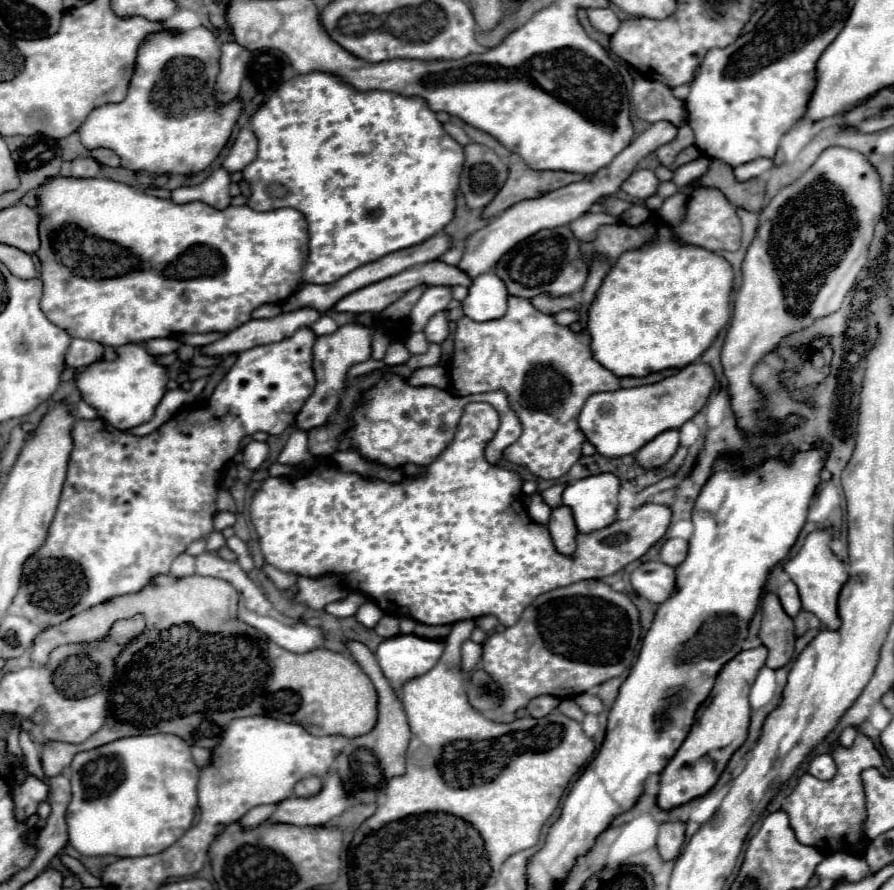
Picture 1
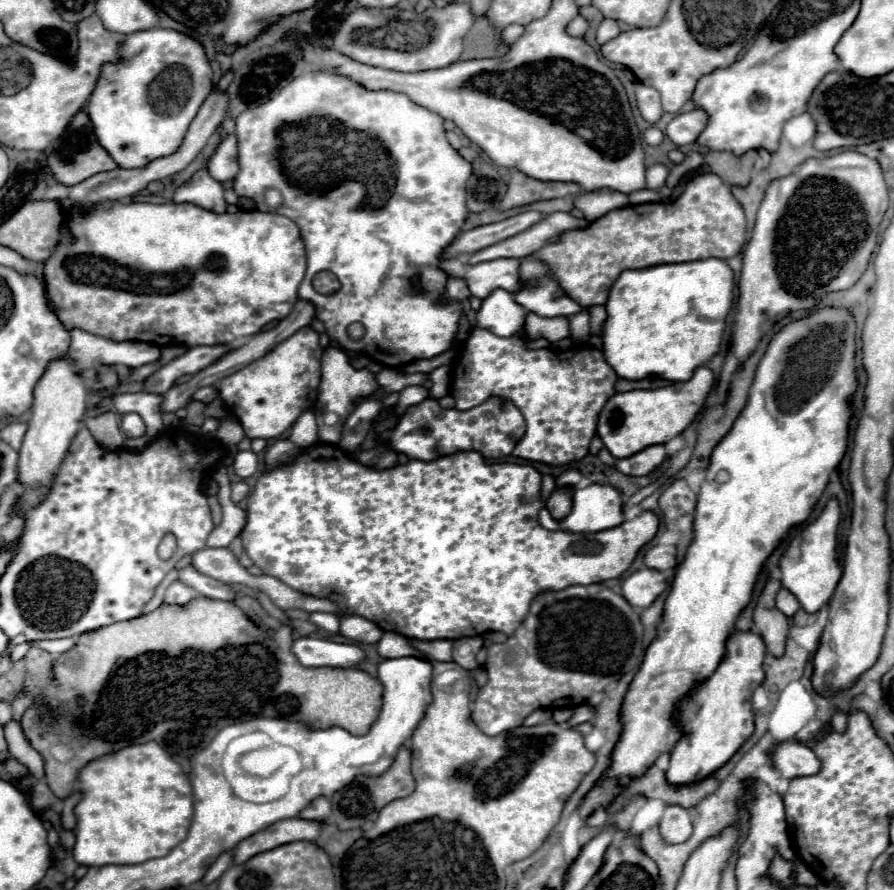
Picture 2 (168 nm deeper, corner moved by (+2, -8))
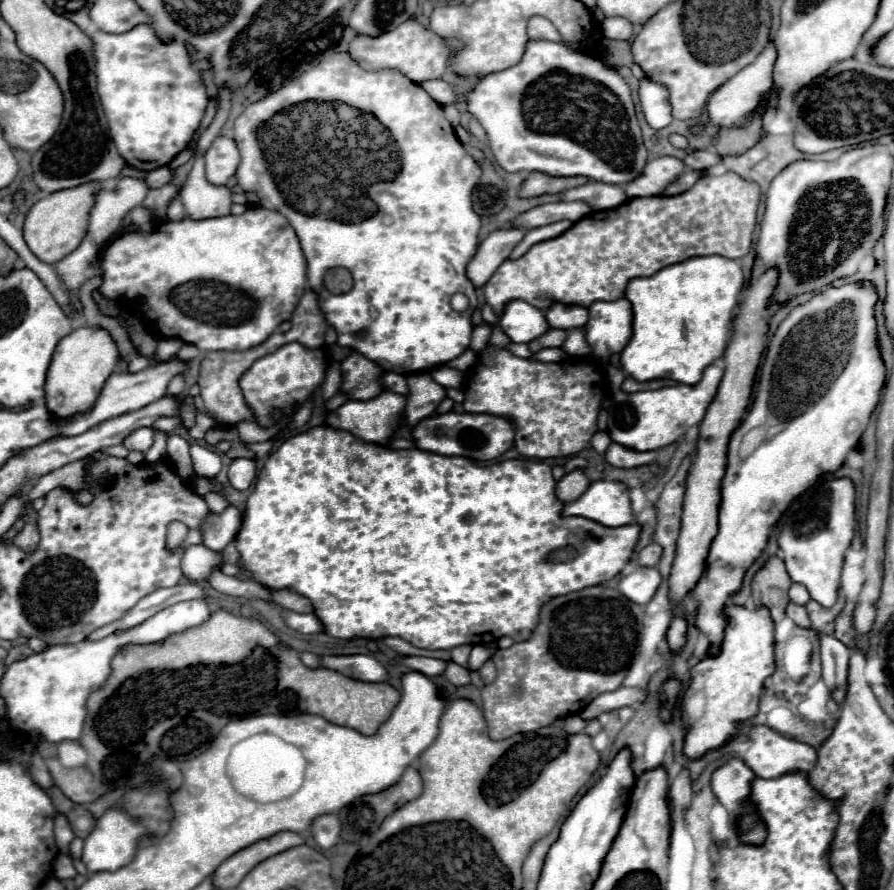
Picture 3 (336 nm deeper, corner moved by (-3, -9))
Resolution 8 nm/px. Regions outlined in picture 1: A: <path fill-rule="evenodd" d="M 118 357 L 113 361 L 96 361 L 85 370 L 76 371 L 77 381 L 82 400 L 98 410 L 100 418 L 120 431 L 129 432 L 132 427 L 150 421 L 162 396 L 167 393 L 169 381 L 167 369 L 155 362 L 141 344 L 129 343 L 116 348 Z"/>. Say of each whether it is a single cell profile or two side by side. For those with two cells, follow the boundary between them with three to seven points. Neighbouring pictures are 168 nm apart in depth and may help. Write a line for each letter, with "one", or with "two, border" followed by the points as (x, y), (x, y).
A: one

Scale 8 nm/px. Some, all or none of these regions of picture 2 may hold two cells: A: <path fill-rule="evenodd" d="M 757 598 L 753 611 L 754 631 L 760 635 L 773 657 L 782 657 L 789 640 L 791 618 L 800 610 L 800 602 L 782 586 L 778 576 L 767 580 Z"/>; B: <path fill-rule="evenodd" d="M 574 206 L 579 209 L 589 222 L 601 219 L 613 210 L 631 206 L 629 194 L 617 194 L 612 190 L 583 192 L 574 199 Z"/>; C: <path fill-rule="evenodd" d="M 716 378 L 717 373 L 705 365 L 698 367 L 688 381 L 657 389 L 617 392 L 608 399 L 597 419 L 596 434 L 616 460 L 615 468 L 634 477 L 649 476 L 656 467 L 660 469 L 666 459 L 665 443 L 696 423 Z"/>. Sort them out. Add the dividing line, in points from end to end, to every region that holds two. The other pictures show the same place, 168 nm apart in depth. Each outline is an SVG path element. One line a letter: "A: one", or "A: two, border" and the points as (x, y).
A: two, border (782, 586), (775, 594), (775, 606), (790, 618)
B: one
C: two, border (664, 444), (652, 444), (634, 454), (616, 460)

